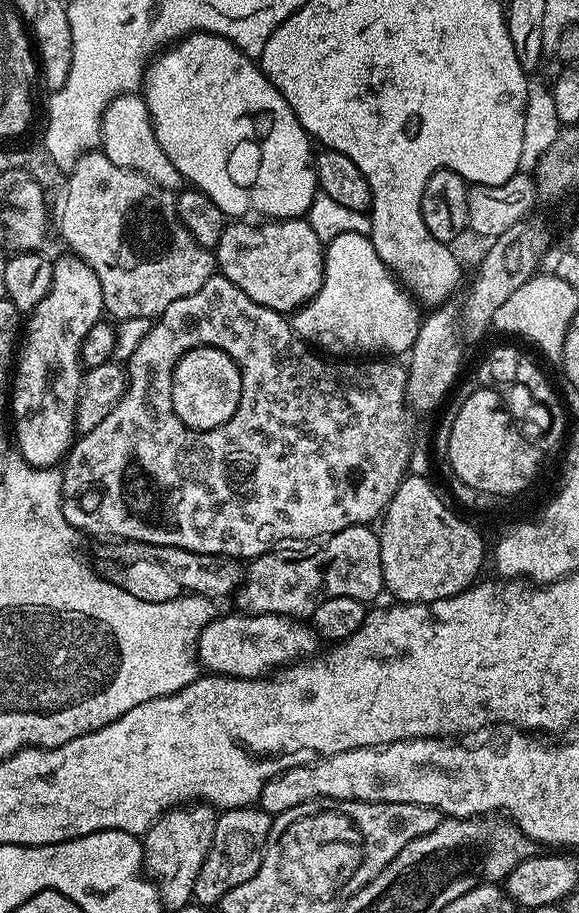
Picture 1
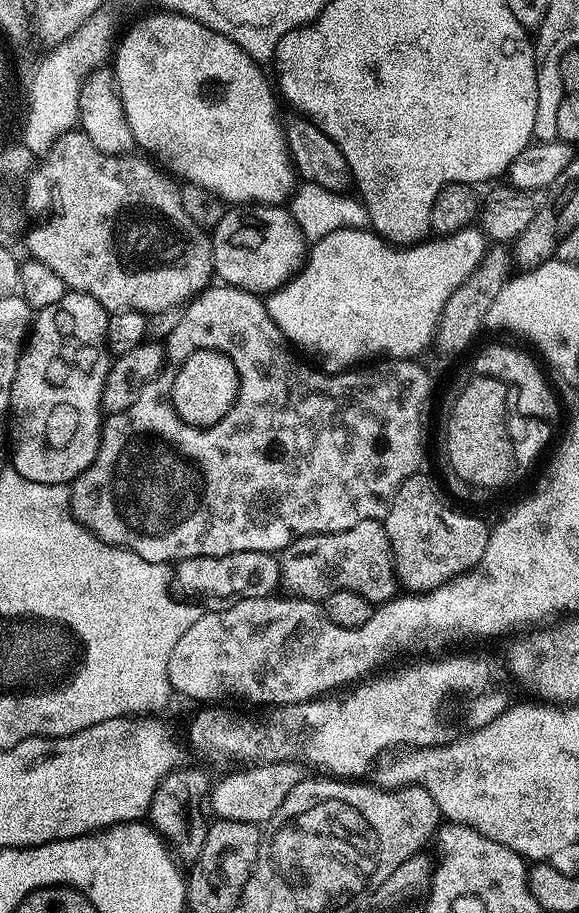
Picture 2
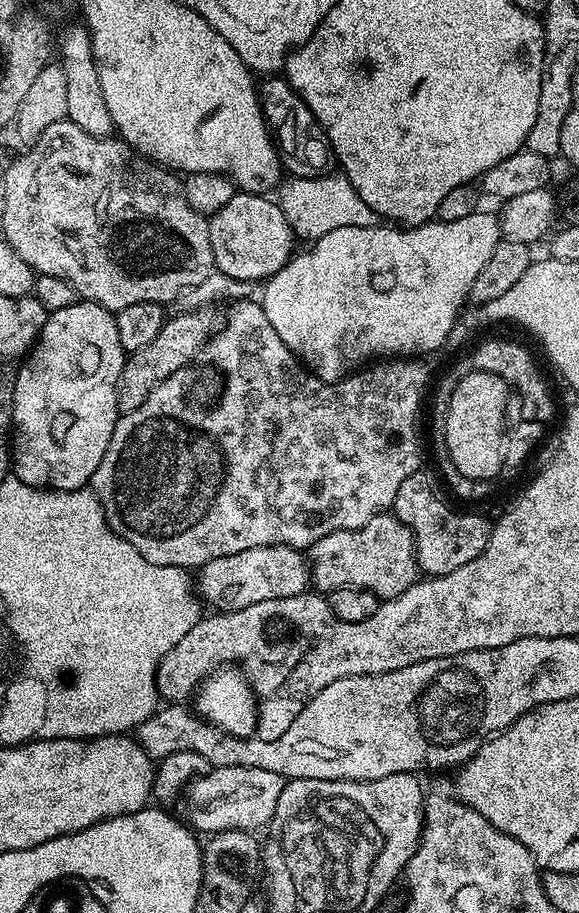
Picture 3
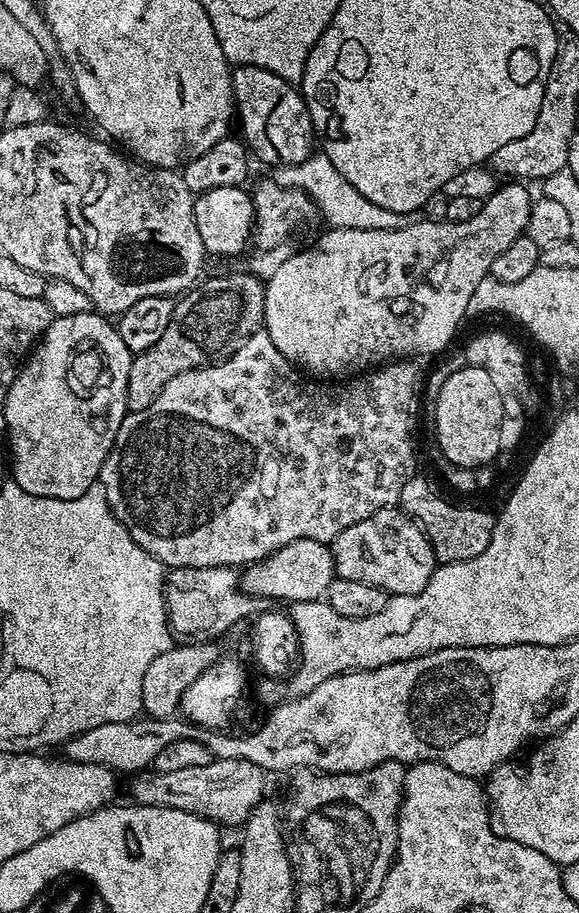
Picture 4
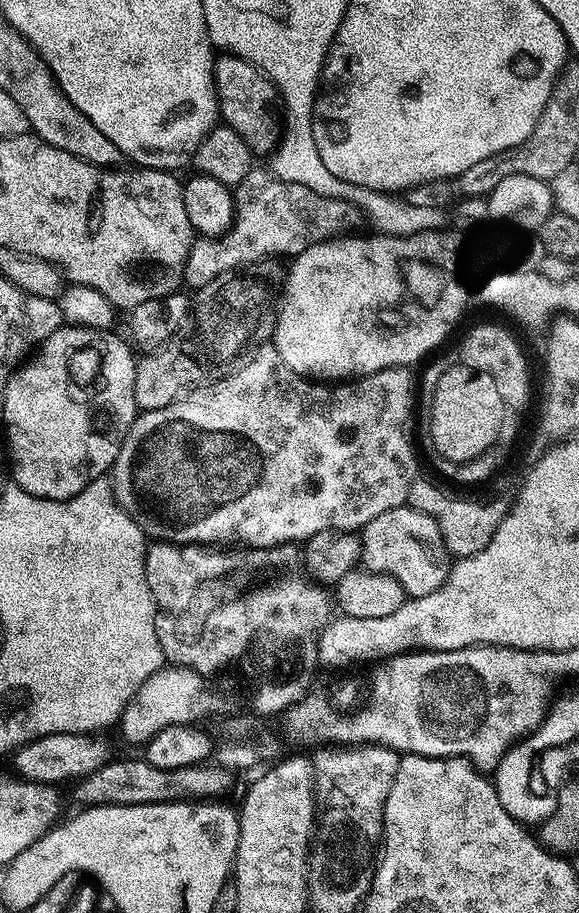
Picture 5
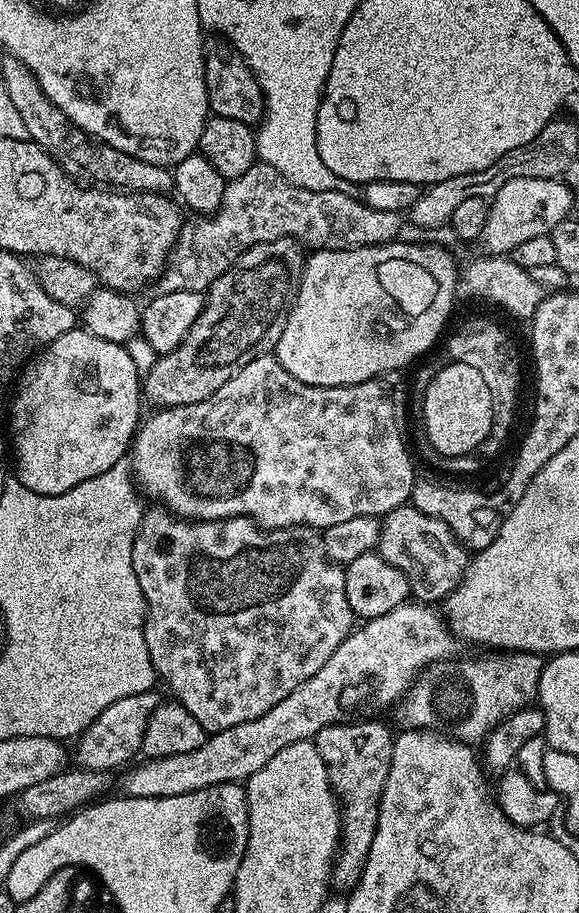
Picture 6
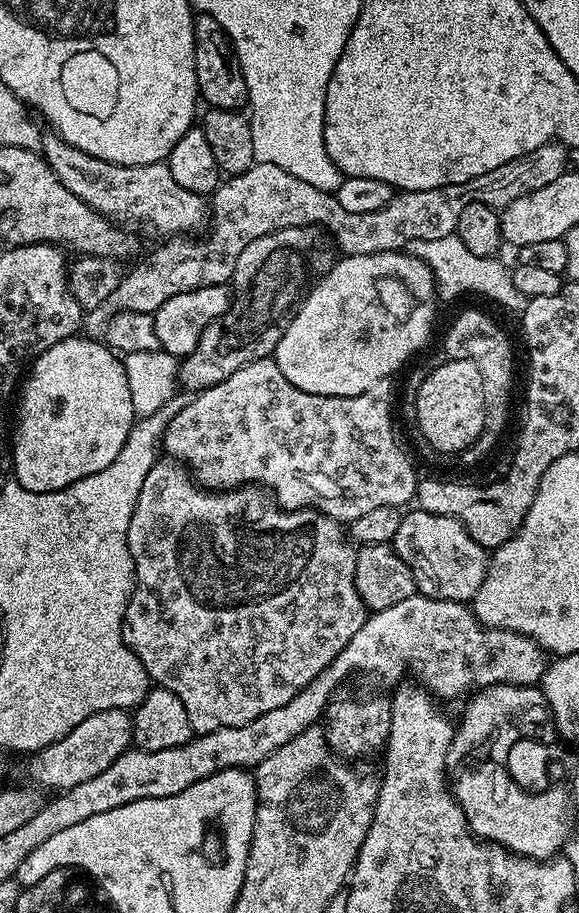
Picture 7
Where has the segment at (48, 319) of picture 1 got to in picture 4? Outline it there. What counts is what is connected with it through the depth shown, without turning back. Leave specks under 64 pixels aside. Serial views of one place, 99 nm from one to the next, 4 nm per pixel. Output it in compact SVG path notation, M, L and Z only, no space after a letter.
M95 310L82 314L58 316L52 319L50 326L44 331L44 335L40 337L27 357L26 363L17 371L14 382L10 386L6 402L2 405L4 424L8 427L9 434L12 435L8 440L9 446L12 447L12 472L10 472L10 476L18 486L22 486L22 490L26 490L26 494L69 500L86 494L88 487L97 483L100 479L102 466L114 446L116 435L125 416L129 413L128 403L126 402L126 382L130 378L130 366L134 355L126 346L126 342L122 342L122 338L116 332L115 327L111 323L107 324L104 320L107 319Z

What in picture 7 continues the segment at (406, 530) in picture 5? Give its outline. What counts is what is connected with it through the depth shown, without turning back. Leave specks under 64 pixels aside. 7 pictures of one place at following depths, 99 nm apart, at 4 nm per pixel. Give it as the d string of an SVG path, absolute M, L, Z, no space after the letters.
M408 511L400 517L391 546L398 558L402 558L406 566L410 566L417 593L432 599L471 601L488 573L489 553L478 542L474 542L474 538L470 538L462 522L446 518L442 514Z

